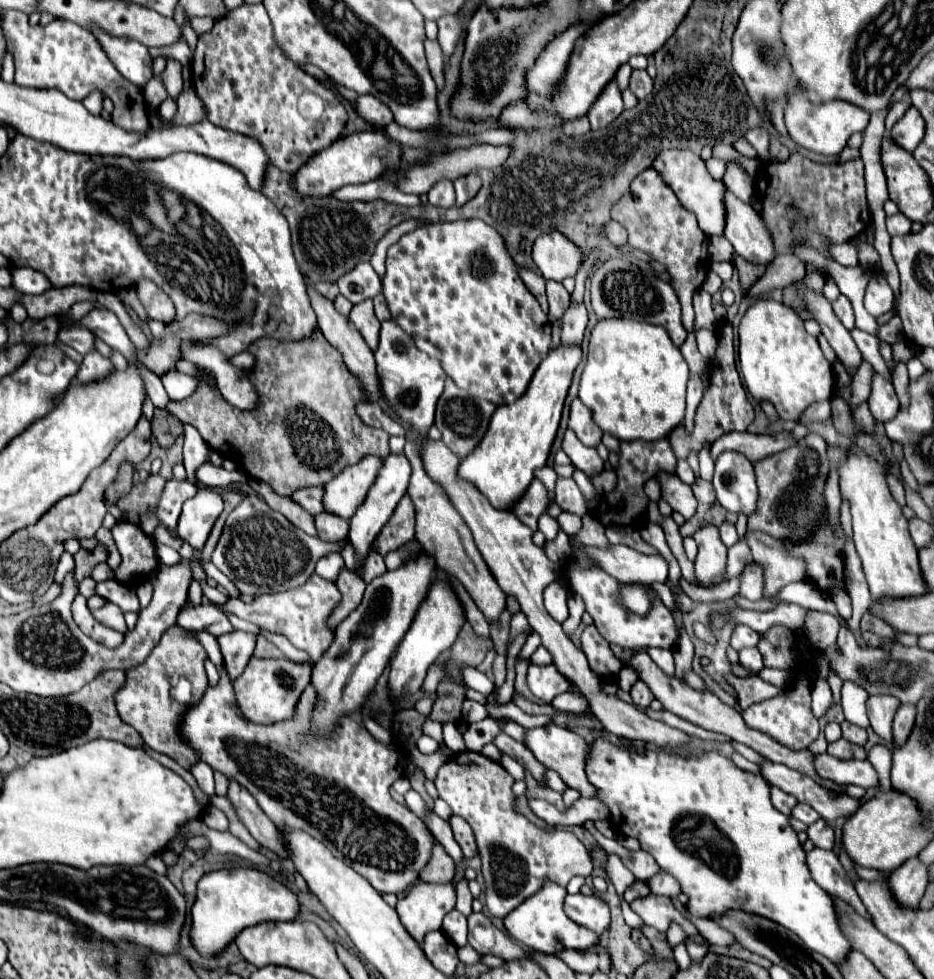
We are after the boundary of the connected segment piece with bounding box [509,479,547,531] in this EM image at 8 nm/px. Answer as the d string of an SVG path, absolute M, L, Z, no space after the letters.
M533 481L527 491L521 495L521 499L509 509L513 515L517 515L527 527L531 527L533 531L537 531L537 519L541 513L545 513L547 509L547 495L545 495L545 487L541 481Z

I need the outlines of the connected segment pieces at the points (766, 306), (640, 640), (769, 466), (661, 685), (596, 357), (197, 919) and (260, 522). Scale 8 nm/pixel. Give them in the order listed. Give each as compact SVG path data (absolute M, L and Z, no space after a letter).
M773 299L753 303L739 323L739 365L747 391L755 401L773 403L785 421L799 421L803 411L833 393L833 369L823 357L819 343L803 327L799 315Z
M573 571L571 591L583 597L587 613L595 619L595 627L609 643L617 643L623 649L633 649L633 651L647 647L671 649L679 635L671 611L657 599L657 607L649 611L649 619L637 619L637 615L629 615L627 611L621 611L617 603L613 603L613 591L617 591L617 587L621 587L621 583L613 583L613 579L609 579L609 575L605 575L603 571Z
M809 433L807 437L799 439L797 445L761 459L755 465L755 475L761 499L757 505L757 515L747 521L747 527L753 531L765 531L775 539L789 543L811 541L819 527L827 523L825 481L829 475L829 457L823 437Z
M647 651L633 653L629 659L621 659L621 663L623 663L623 667L631 667L631 669L637 673L639 681L643 681L643 683L651 689L651 693L655 695L655 699L661 701L663 709L667 709L667 711L679 715L681 719L685 719L685 721L689 721L689 723L693 723L693 725L699 725L699 727L703 727L703 729L707 729L707 731L723 733L723 735L727 735L729 739L739 741L739 743L747 745L747 747L751 747L753 751L757 751L759 755L763 755L765 759L769 759L769 761L773 761L773 763L781 763L781 765L787 765L789 769L801 771L803 775L811 777L817 785L821 785L823 789L827 789L827 791L833 793L833 795L843 795L843 793L845 793L843 787L835 785L833 781L823 779L823 777L815 771L815 755L813 755L811 751L807 751L807 749L803 749L803 751L793 751L793 749L789 749L789 747L777 743L773 737L769 737L769 735L765 735L765 733L761 733L761 731L757 731L757 729L749 729L749 727L745 725L745 721L743 721L743 717L741 717L739 711L735 711L733 707L721 703L721 701L719 701L713 693L709 693L709 691L691 689L687 683L683 683L681 679L677 679L675 675L673 675L673 677L665 675L665 673L653 663L653 659L647 655Z
M603 319L589 341L589 357L581 375L579 399L593 411L593 421L621 441L659 441L685 419L685 389L689 369L681 351L665 335L663 327L629 319Z
M219 869L205 875L197 885L197 901L193 905L191 943L203 957L219 955L243 927L273 919L293 921L299 915L297 895L281 881L257 869Z
M247 495L227 517L211 561L239 593L259 597L303 585L313 575L315 563L323 555L341 551L341 545L323 543L319 537L311 537L293 527L285 515L273 511L259 495Z

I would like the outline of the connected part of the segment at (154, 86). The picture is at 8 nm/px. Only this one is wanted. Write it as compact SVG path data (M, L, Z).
M151 79L151 81L143 87L143 97L145 97L147 105L149 105L151 109L155 109L167 95L165 95L165 89L161 87L161 81Z

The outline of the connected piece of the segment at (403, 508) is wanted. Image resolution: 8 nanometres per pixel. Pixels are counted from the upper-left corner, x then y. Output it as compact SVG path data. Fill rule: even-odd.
M409 495L401 499L397 505L397 511L391 515L391 519L385 523L377 539L373 541L371 549L375 549L381 555L387 555L389 551L397 551L401 545L415 539L415 505Z

